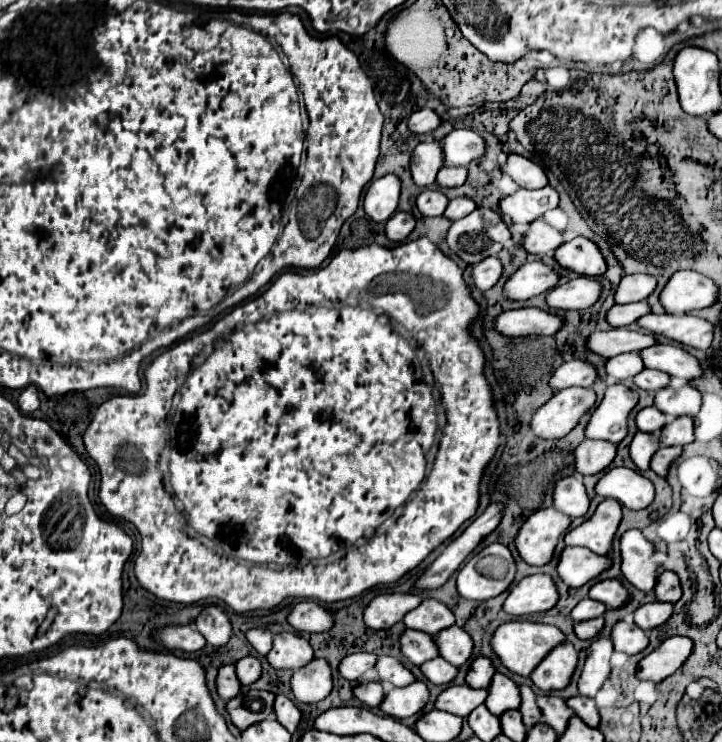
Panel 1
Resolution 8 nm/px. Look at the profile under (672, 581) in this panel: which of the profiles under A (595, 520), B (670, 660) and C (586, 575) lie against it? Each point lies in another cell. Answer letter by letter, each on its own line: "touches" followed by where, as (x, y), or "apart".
A: apart
B: apart
C: apart

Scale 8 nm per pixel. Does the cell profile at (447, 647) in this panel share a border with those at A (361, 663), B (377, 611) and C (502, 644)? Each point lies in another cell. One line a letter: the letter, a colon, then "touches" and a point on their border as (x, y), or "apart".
A: apart
B: apart
C: apart

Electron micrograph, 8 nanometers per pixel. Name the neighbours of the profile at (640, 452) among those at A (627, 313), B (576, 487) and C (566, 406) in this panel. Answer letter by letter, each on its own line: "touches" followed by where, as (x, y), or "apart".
A: apart
B: apart
C: apart

